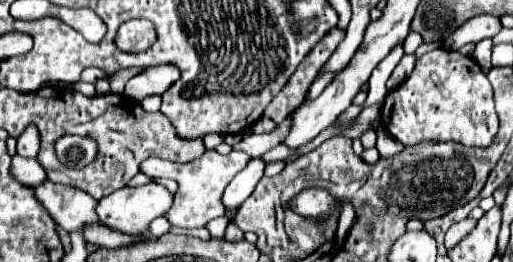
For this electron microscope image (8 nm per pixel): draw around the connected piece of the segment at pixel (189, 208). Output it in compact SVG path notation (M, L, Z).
M216 150L204 152L202 158L180 164L180 162L166 162L162 158L148 158L140 164L140 170L146 176L160 176L160 178L174 178L178 182L178 192L174 196L174 206L166 214L172 226L182 226L182 228L198 228L204 226L208 220L218 218L224 214L224 204L222 204L222 192L228 186L228 182L248 164L250 156L238 150L232 150L228 156L218 154Z

